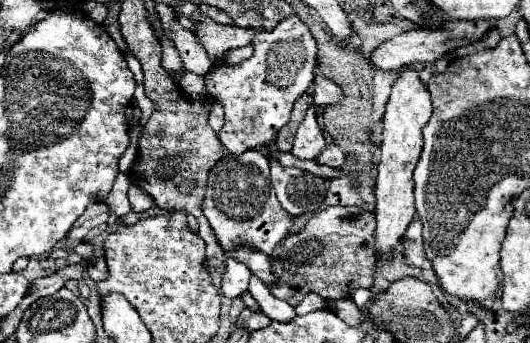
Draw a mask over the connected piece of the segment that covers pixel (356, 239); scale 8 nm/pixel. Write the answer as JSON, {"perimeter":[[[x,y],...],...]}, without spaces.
{"perimeter":[[[329,206],[313,214],[297,234],[287,236],[269,256],[271,272],[277,280],[277,284],[269,288],[271,294],[297,306],[309,292],[331,302],[349,298],[357,288],[369,290],[376,274],[375,227],[375,216],[357,206]]]}

